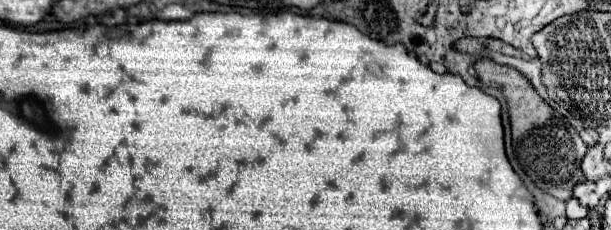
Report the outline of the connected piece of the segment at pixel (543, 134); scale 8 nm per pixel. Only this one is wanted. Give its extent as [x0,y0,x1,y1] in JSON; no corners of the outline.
[475,59,587,201]

